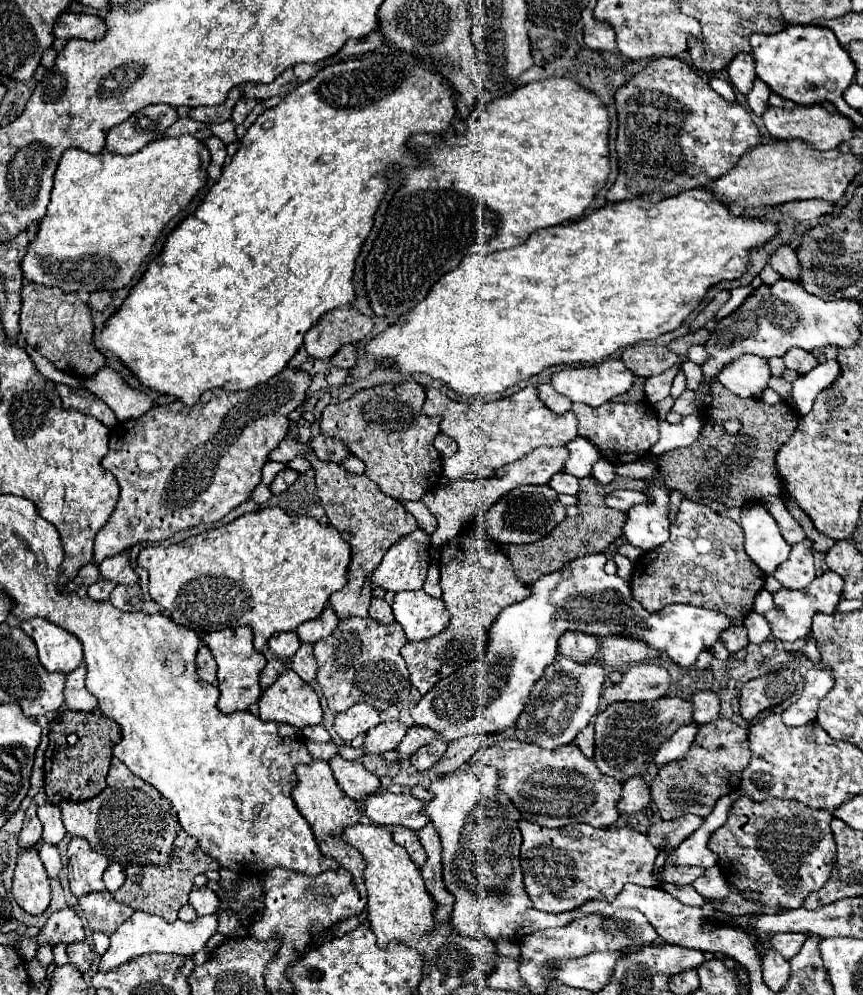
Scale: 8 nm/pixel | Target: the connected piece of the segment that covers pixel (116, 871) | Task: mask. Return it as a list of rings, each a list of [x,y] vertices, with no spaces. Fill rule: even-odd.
[[[118,862],[110,864],[110,866],[106,868],[106,872],[104,872],[104,884],[106,884],[106,890],[108,890],[108,892],[116,892],[116,888],[120,888],[120,886],[124,884],[124,878],[126,878],[124,866],[118,864]]]

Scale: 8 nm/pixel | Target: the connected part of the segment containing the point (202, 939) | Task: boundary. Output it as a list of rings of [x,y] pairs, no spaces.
[[[134,912],[134,916],[124,922],[112,936],[110,936],[110,948],[102,956],[100,972],[114,970],[116,966],[132,960],[140,954],[152,954],[152,952],[166,952],[166,954],[182,954],[182,956],[194,956],[212,934],[216,934],[218,928],[218,916],[200,916],[196,922],[166,922],[160,916],[150,916],[144,912]]]

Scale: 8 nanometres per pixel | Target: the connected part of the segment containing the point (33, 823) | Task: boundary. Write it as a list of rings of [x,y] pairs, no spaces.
[[[32,802],[32,806],[28,808],[28,814],[24,818],[24,826],[22,826],[22,834],[20,834],[20,840],[18,840],[18,848],[20,852],[32,848],[34,844],[40,842],[42,838],[42,826],[40,826],[40,820],[36,818],[36,804]]]

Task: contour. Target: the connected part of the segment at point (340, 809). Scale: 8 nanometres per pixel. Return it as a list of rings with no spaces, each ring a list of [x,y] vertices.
[[[314,760],[312,764],[300,764],[296,766],[296,776],[298,776],[298,786],[294,788],[292,792],[292,798],[300,810],[300,814],[306,818],[306,822],[310,824],[310,828],[314,830],[314,838],[320,846],[320,850],[326,854],[326,856],[332,856],[340,862],[342,868],[346,868],[352,878],[354,878],[354,884],[362,884],[364,882],[364,858],[358,854],[358,850],[350,844],[346,844],[342,840],[342,832],[346,826],[352,826],[352,824],[358,824],[362,812],[358,808],[358,804],[348,798],[346,794],[342,794],[342,788],[338,786],[334,774],[332,774],[332,768],[328,762],[324,760]]]

